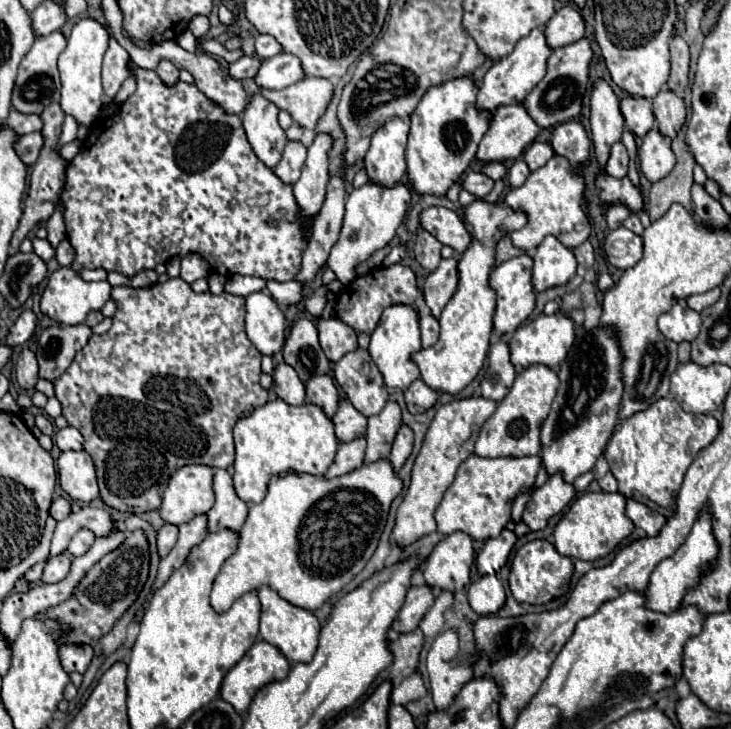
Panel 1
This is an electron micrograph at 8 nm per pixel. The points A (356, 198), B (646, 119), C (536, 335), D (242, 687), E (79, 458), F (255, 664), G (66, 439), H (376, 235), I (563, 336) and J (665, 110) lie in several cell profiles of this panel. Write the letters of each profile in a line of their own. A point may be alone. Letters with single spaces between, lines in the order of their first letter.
A H
B
C I
D F
E
G
J

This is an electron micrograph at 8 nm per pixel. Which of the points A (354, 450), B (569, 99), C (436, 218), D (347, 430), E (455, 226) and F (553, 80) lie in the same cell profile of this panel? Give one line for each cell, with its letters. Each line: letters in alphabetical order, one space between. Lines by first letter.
A
B F
C E
D

